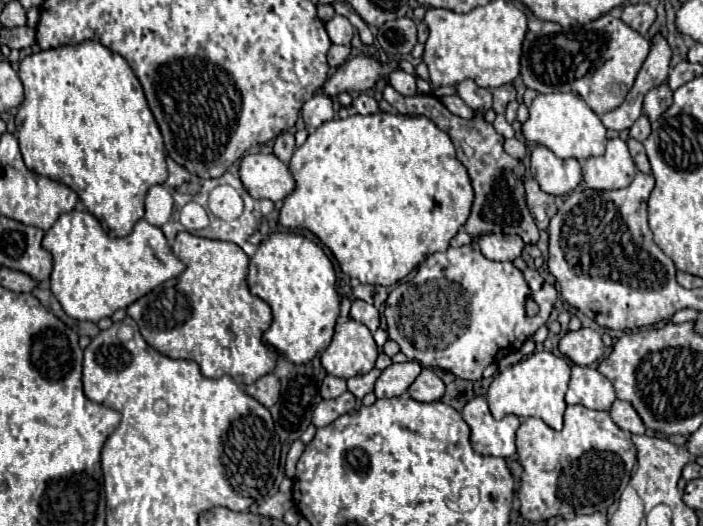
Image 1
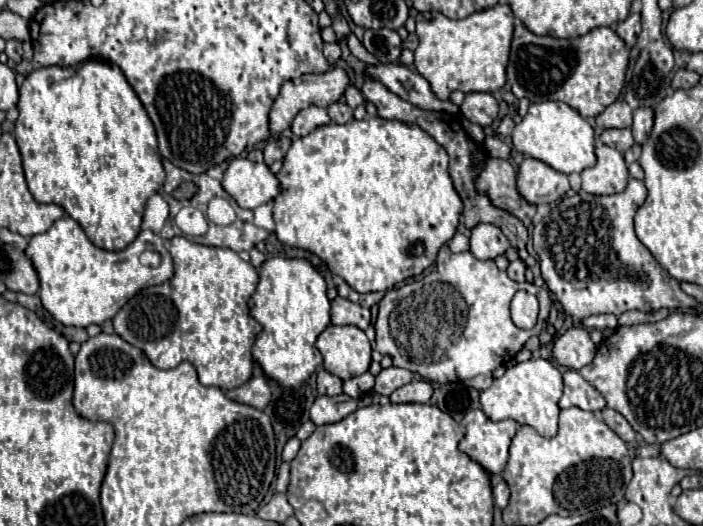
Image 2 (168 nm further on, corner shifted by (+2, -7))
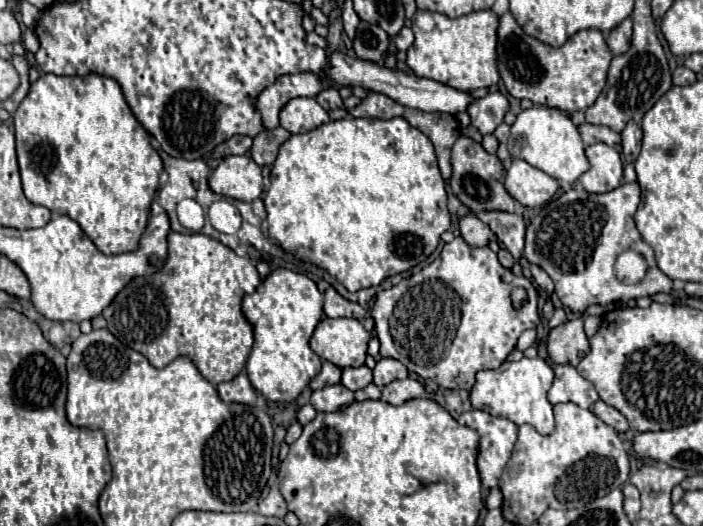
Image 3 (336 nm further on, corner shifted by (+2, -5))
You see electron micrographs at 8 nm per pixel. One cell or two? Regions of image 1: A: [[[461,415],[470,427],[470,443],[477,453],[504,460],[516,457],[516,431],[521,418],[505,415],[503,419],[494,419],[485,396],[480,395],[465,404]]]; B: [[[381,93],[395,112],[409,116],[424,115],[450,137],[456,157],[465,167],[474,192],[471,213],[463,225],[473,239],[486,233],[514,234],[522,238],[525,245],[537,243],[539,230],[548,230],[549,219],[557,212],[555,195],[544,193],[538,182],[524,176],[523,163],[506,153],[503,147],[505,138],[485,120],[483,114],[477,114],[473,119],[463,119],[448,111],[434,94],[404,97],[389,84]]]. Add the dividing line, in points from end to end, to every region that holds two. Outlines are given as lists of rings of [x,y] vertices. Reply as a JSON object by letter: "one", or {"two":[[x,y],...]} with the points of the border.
{"A":"one","B":{"two":[[524,176],[522,183],[525,204],[538,230]]}}

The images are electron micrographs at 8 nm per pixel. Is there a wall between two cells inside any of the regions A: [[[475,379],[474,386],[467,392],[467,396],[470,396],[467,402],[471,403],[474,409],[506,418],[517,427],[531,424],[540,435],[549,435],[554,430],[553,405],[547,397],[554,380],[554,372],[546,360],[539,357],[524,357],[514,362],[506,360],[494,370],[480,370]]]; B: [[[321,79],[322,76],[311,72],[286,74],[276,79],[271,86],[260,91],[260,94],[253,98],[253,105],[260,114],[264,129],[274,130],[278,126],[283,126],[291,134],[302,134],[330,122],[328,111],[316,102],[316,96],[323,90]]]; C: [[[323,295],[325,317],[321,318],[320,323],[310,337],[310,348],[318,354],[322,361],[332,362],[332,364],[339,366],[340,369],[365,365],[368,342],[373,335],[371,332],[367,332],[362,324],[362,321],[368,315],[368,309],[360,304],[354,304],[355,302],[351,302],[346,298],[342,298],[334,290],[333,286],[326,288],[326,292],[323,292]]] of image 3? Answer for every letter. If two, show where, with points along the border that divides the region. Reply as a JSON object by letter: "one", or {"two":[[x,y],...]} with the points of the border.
{"A":"one","B":{"two":[[315,97],[297,95],[289,99],[279,110],[279,125]]},"C":{"two":[[325,317],[355,317],[361,321]]}}

